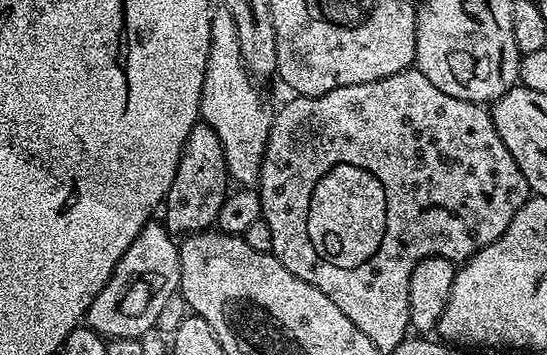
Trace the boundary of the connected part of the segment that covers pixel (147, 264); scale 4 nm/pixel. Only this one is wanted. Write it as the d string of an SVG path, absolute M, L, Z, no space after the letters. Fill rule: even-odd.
M161 221L146 223L136 240L128 244L128 252L120 256L108 284L92 300L84 319L85 325L102 338L141 339L155 329L157 316L173 294L179 293L180 256L175 235Z

